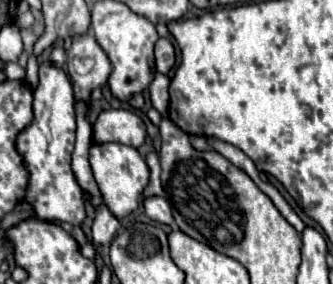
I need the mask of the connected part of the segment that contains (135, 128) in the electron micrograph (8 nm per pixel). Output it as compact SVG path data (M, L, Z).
M126 108L100 112L92 130L96 142L120 142L138 148L146 140L146 126L142 118Z

